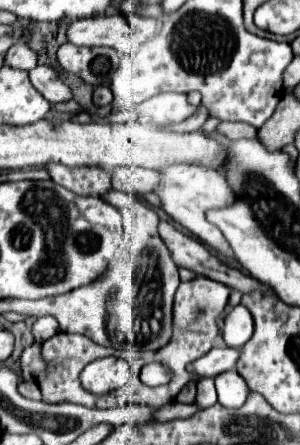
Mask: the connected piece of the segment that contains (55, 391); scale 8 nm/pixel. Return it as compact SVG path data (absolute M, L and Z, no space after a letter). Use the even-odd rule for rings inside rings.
M58 332L56 336L48 338L42 344L42 356L47 363L46 374L42 374L38 379L38 385L42 392L44 402L48 404L57 404L60 402L69 402L88 406L88 408L112 408L118 406L118 392L110 392L110 394L90 394L88 390L82 388L79 376L84 366L96 358L104 358L104 356L120 356L124 358L122 350L114 350L114 348L106 348L106 346L98 346L94 342L90 342L88 338L80 336L80 334L66 334L66 332ZM48 354L54 354L54 360L48 365Z

